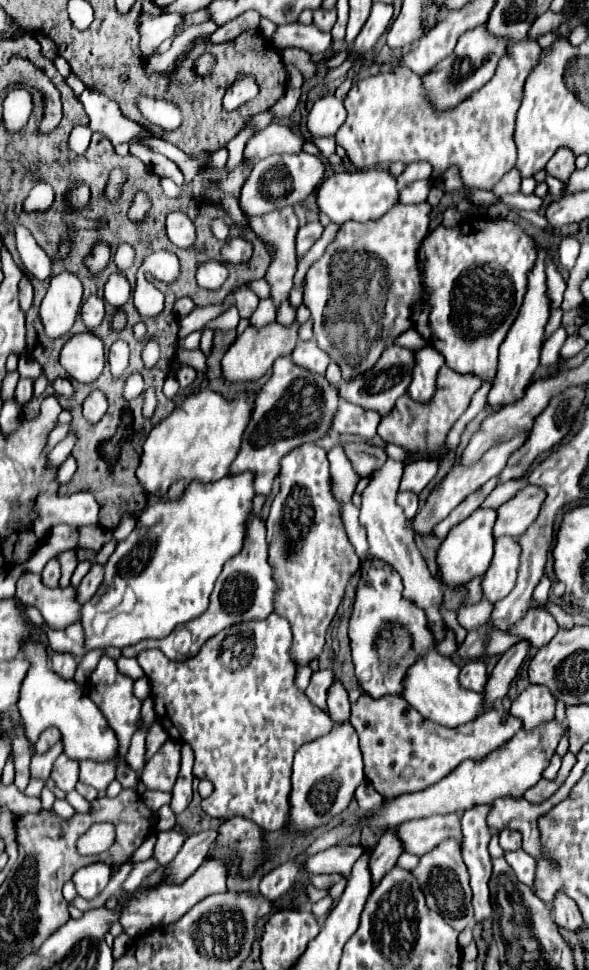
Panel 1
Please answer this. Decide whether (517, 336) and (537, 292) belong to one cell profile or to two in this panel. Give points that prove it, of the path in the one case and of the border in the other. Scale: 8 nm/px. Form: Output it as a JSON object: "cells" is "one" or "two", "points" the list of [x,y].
{"cells":"one","points":[[534,315]]}

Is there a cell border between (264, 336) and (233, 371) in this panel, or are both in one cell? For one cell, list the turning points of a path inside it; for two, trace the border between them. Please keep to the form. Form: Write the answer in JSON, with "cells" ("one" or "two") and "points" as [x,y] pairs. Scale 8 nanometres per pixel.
{"cells":"one","points":[[249,344]]}

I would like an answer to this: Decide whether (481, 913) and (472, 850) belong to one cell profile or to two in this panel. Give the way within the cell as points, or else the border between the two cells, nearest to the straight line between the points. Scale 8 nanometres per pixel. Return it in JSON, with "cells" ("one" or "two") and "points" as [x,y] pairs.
{"cells":"one","points":[[481,882]]}

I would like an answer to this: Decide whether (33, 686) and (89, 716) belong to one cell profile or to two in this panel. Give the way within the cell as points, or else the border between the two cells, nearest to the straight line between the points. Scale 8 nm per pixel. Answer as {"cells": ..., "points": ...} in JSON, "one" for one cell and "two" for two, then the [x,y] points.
{"cells":"one","points":[[57,697]]}

